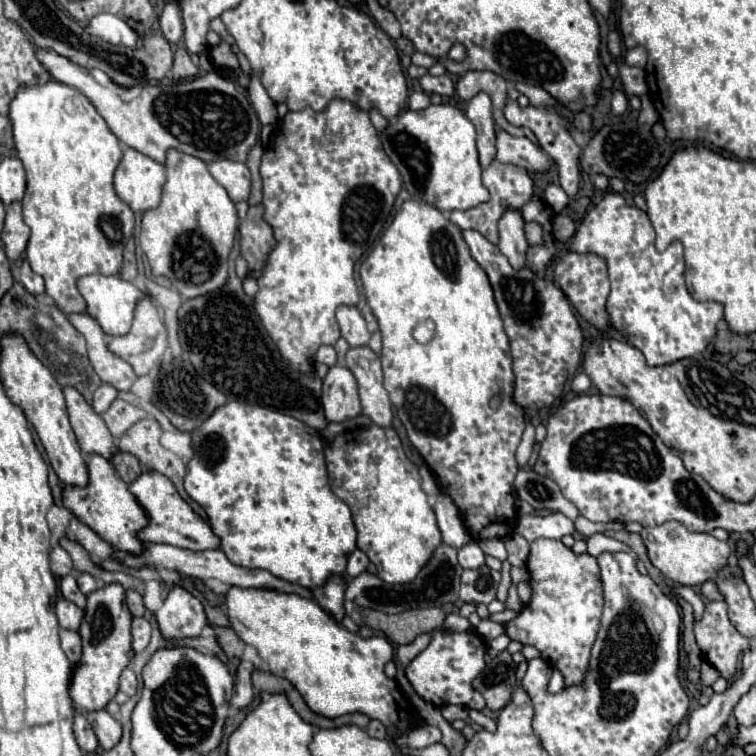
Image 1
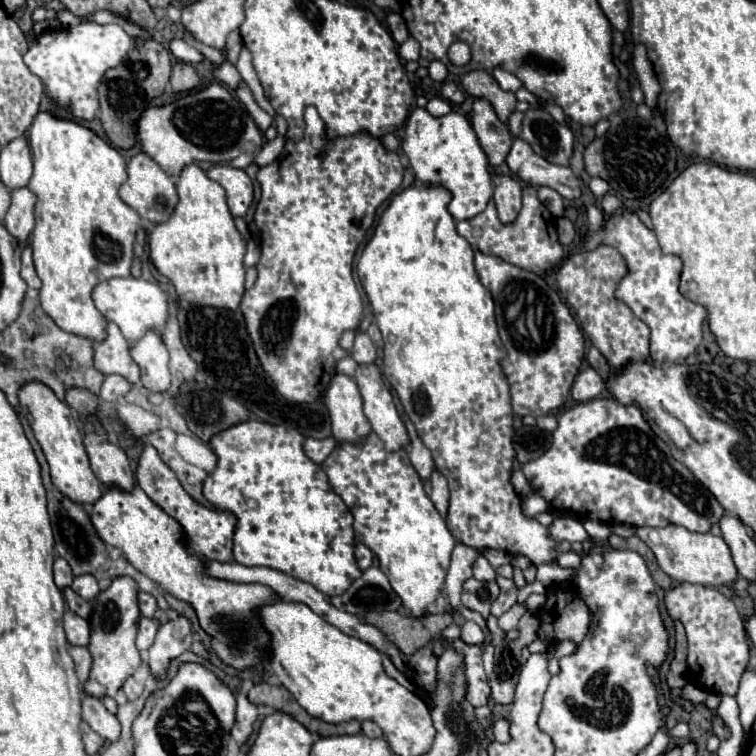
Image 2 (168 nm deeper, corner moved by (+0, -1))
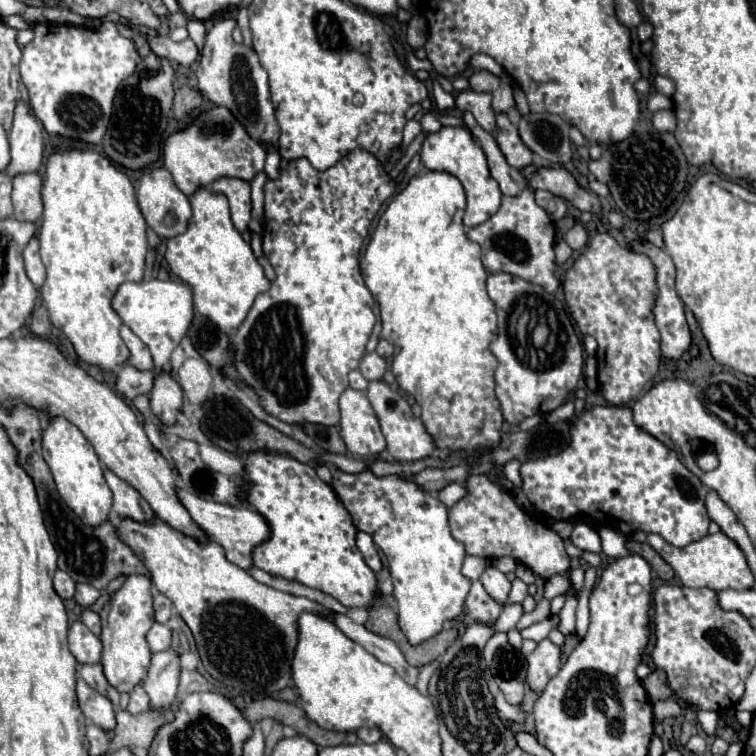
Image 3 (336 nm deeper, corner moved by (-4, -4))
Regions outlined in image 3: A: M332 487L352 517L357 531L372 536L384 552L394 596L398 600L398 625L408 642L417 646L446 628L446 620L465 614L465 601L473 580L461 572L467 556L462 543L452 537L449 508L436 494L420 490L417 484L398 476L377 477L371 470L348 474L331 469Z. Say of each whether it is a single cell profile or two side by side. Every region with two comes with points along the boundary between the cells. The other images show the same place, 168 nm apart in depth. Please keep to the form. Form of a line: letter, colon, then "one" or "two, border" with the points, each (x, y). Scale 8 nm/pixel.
A: one

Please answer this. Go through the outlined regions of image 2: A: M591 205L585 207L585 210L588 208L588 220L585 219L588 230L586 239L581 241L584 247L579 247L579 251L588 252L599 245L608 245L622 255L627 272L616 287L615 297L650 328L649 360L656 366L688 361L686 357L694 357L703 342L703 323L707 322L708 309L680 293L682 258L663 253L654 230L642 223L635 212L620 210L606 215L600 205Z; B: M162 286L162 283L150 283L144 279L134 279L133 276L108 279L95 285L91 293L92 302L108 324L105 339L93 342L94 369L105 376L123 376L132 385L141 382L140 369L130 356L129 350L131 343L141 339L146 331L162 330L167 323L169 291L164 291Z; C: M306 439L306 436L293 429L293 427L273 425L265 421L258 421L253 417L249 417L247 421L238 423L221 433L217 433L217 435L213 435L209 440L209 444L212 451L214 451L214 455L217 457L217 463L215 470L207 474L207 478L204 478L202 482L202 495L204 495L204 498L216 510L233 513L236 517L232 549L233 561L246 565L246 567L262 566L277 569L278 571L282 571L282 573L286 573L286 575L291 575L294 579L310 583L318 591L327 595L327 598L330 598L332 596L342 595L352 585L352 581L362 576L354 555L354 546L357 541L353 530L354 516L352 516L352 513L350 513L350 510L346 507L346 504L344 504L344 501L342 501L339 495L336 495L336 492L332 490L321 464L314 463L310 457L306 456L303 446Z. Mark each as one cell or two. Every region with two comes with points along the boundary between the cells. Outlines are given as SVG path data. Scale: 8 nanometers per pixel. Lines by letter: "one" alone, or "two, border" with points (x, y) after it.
A: one
B: two, border (108, 322), (113, 322), (130, 343)
C: one

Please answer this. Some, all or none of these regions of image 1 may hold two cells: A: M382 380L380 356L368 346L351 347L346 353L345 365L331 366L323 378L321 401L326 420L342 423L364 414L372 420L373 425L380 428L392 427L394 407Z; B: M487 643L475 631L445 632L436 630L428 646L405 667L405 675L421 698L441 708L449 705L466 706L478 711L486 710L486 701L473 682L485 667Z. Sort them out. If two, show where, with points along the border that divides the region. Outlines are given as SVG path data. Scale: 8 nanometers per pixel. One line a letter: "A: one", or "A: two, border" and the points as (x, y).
A: two, border (345, 364), (355, 379), (362, 413)
B: one

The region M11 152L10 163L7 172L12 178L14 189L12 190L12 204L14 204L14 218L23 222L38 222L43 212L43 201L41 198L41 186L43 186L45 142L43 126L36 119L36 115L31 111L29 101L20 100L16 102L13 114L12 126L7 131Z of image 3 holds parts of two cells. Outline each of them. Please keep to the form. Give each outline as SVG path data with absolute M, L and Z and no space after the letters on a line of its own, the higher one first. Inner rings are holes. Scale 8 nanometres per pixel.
M29 101L16 102L12 126L7 131L11 152L7 172L15 177L17 174L42 172L44 170L45 142L43 126L31 111Z
M42 172L17 174L12 178L12 204L14 204L14 218L23 222L38 222L43 212L41 186L43 186Z

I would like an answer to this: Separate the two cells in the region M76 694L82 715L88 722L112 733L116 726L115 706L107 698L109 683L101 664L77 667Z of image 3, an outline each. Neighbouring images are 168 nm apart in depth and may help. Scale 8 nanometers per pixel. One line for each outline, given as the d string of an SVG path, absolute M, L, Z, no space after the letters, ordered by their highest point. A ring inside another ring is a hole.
M84 664L77 667L77 675L96 690L97 693L107 696L109 683L104 676L103 666L101 664Z
M79 676L76 681L76 694L80 711L85 719L112 733L116 726L116 717L115 706L111 704L110 699L90 688Z

